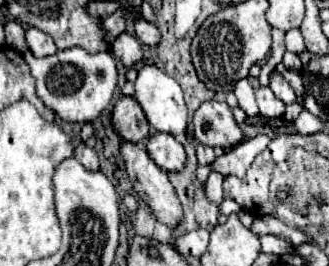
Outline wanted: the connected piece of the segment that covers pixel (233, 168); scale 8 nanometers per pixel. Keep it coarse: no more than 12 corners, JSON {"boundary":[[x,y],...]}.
{"boundary":[[265,134],[243,140],[211,166],[223,176],[245,178],[255,156],[267,148]]}

